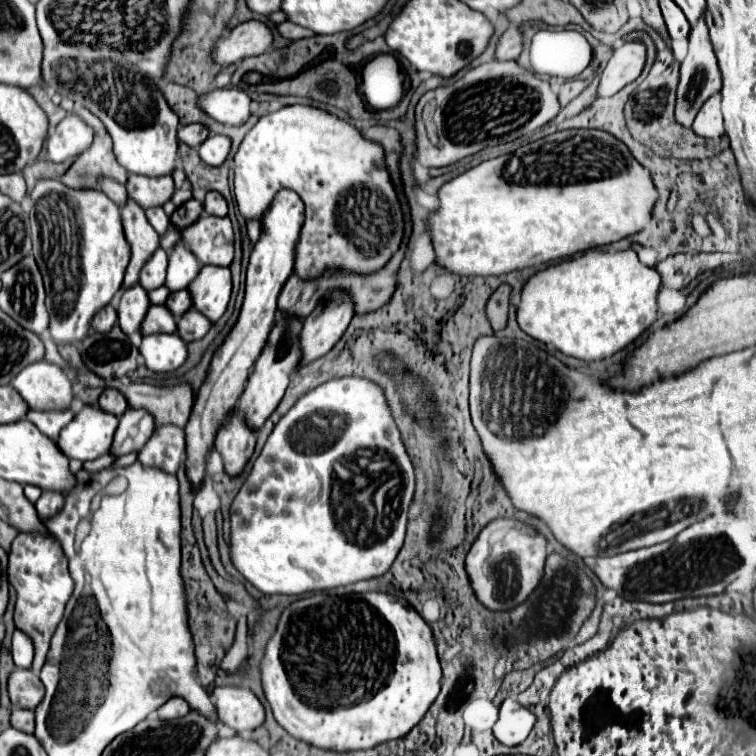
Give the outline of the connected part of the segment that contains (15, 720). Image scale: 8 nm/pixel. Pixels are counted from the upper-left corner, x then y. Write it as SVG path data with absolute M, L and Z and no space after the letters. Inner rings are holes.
M13 710L11 726L25 732L25 734L33 734L33 730L35 730L35 714L31 710Z

